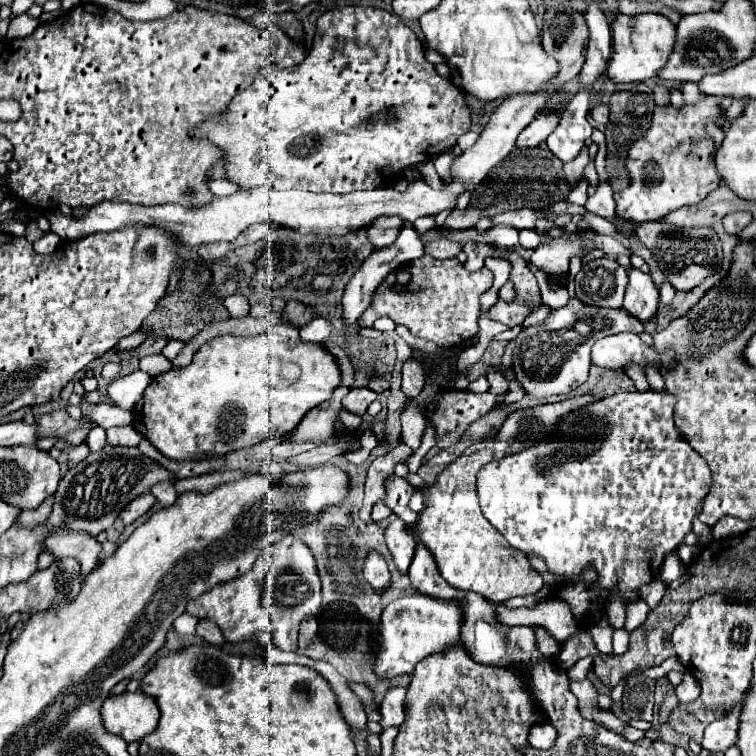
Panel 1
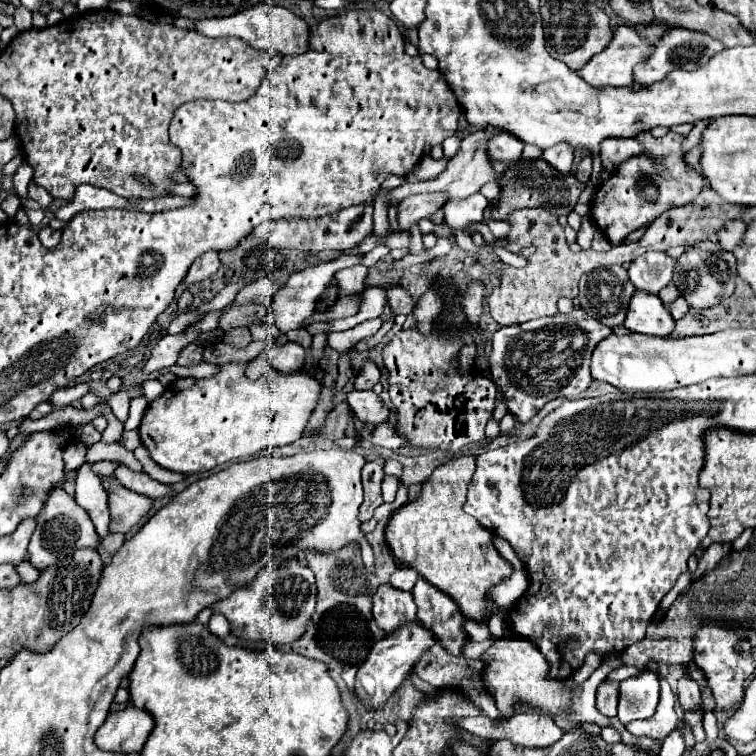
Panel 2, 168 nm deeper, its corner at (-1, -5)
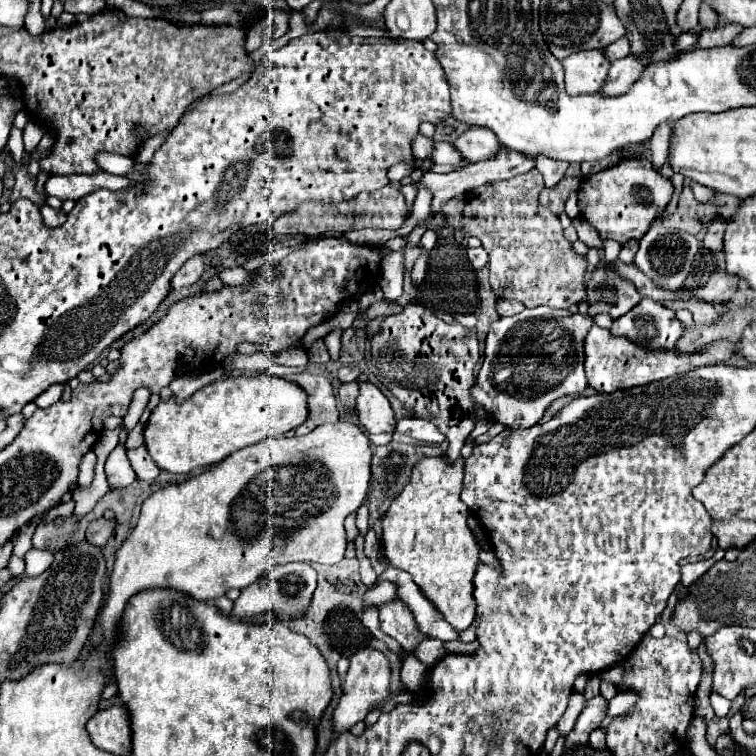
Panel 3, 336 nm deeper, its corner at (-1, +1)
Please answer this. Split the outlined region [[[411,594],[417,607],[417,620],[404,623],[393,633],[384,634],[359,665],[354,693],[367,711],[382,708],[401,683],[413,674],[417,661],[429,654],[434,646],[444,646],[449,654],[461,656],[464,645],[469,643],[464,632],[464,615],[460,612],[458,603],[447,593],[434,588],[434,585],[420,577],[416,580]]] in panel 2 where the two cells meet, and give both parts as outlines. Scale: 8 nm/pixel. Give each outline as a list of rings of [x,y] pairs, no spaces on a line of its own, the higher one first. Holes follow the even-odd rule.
[[[421,577],[416,580],[411,594],[417,607],[417,620],[434,633],[439,645],[449,654],[461,656],[469,639],[464,632],[465,618],[458,603]]]
[[[418,620],[404,623],[398,627],[398,630],[383,636],[374,644],[363,663],[359,665],[356,675],[354,693],[357,694],[357,698],[367,711],[382,708],[392,694],[398,690],[401,683],[413,674],[417,661],[429,654],[434,646],[439,645],[434,633],[423,627],[421,621]]]

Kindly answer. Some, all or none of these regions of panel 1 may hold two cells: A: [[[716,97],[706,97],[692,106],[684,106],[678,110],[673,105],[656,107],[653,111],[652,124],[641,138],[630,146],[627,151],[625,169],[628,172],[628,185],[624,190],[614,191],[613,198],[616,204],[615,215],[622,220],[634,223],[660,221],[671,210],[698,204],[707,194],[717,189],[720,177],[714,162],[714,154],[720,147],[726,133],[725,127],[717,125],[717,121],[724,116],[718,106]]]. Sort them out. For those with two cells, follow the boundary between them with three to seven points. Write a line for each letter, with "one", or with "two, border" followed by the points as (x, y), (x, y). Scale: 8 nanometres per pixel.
A: one

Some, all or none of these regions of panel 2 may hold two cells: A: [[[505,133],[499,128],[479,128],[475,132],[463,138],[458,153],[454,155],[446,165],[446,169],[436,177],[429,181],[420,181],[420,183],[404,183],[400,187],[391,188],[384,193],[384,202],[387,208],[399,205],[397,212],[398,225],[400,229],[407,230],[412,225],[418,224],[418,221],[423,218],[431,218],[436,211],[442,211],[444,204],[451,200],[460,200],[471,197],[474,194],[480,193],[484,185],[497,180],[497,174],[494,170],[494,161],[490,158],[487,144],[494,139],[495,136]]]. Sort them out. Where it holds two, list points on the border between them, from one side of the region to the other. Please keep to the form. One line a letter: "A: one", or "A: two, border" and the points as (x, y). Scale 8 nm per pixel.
A: two, border (446, 202), (442, 193), (427, 192), (409, 194), (398, 204)

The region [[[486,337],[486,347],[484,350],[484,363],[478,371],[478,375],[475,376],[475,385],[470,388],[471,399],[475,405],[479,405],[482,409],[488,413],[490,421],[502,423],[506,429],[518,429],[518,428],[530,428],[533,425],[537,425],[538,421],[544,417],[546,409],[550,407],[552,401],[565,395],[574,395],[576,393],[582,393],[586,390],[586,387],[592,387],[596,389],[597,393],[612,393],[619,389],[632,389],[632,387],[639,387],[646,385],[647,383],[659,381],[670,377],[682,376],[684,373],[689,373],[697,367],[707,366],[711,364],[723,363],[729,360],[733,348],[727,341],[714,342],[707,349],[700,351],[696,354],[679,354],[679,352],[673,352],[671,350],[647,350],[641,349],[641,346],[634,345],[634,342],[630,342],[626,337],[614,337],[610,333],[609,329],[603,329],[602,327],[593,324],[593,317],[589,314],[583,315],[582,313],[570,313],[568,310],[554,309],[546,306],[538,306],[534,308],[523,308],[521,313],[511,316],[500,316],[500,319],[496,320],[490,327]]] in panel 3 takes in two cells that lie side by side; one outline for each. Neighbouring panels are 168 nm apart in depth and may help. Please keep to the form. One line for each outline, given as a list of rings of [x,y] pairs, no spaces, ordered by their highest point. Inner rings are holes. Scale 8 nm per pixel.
[[[538,306],[534,308],[523,308],[521,313],[511,316],[500,316],[500,319],[496,320],[490,327],[490,331],[486,337],[486,347],[484,350],[484,363],[478,371],[478,375],[475,376],[475,385],[470,388],[471,399],[475,405],[479,405],[482,409],[488,413],[490,421],[502,423],[506,429],[518,429],[518,428],[530,428],[533,425],[537,425],[538,421],[544,417],[546,409],[550,407],[552,401],[565,395],[574,395],[576,393],[582,393],[586,390],[588,385],[586,375],[584,371],[584,341],[586,334],[593,325],[593,317],[589,314],[583,315],[582,313],[570,313],[568,310],[554,309],[546,306]]]
[[[593,324],[584,341],[584,371],[588,383],[587,387],[596,389],[597,393],[612,393],[619,389],[632,389],[632,387],[639,387],[661,379],[682,376],[682,374],[689,373],[700,366],[723,363],[729,360],[732,352],[733,348],[727,341],[714,342],[714,344],[707,346],[707,349],[696,354],[679,354],[679,352],[671,350],[641,349],[641,346],[634,345],[634,342],[630,342],[626,337],[614,337],[609,329],[603,329]]]

